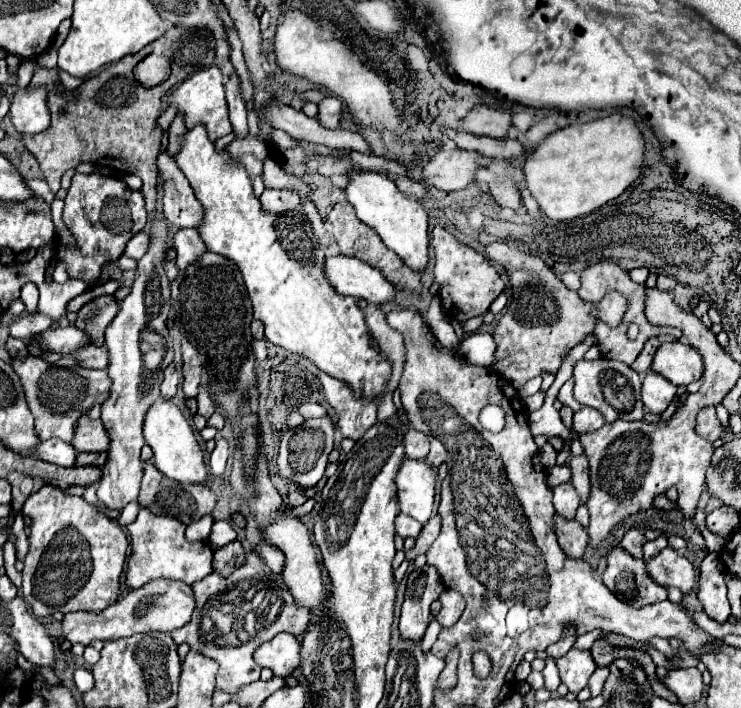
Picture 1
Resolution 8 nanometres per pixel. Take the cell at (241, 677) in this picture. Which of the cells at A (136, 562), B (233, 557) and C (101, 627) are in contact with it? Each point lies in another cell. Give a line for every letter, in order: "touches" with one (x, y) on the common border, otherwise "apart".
A: touches (201, 579)
B: touches (235, 570)
C: touches (191, 614)

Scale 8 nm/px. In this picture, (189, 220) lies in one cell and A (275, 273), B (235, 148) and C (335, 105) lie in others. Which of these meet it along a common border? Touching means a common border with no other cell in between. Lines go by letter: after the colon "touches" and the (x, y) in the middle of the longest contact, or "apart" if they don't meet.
A: touches (191, 189)
B: apart
C: apart

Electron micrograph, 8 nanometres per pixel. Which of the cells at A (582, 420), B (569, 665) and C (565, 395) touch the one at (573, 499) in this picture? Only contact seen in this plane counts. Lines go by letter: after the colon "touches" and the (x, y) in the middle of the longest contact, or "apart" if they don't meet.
A: apart
B: apart
C: apart

